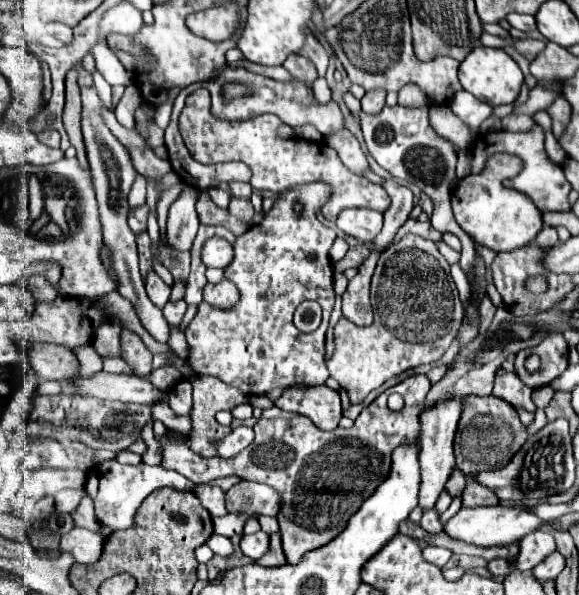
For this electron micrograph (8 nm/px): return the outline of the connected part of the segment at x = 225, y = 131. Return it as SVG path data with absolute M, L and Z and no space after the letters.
M196 89L188 99L186 107L180 115L180 133L190 155L206 165L224 163L224 161L242 161L252 169L250 185L254 191L270 191L274 195L284 189L306 185L314 181L328 183L332 193L330 199L322 205L322 215L328 221L334 221L342 209L348 207L368 207L376 211L386 211L390 205L388 193L370 183L364 177L354 175L338 157L338 153L326 143L308 143L300 139L280 141L276 137L276 129L280 127L280 119L276 115L258 115L248 121L220 121L210 115L210 93L208 89Z

